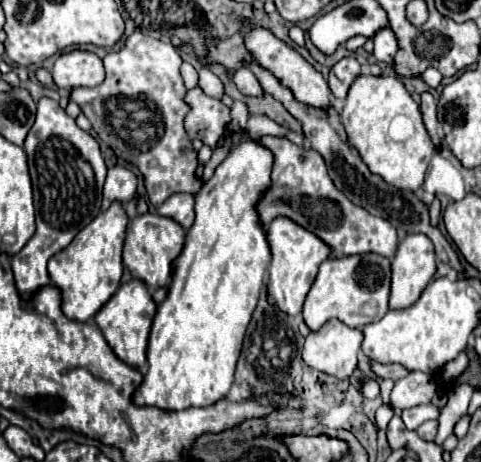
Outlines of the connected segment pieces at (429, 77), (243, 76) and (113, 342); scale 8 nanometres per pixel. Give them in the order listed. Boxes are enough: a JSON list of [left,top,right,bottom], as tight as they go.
[[421,68,441,88],[233,68,263,96],[95,280,157,372]]

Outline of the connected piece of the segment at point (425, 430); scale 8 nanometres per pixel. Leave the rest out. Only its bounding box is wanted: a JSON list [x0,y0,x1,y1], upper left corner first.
[417,420,439,442]

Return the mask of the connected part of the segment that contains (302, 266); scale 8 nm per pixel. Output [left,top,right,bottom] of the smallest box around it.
[267,216,331,316]

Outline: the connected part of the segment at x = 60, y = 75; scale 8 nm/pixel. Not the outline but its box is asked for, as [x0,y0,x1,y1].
[53,52,105,90]

